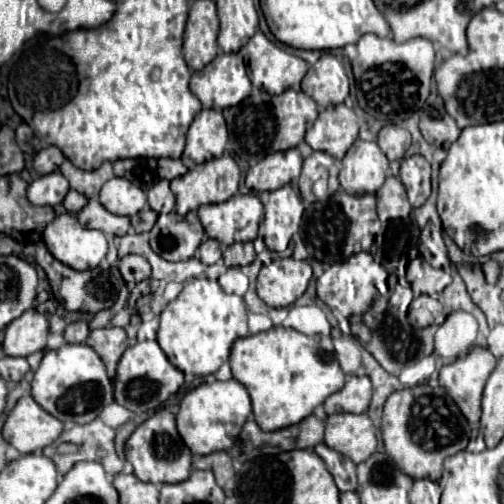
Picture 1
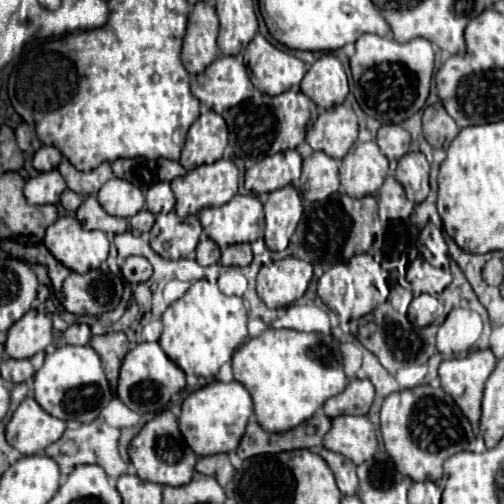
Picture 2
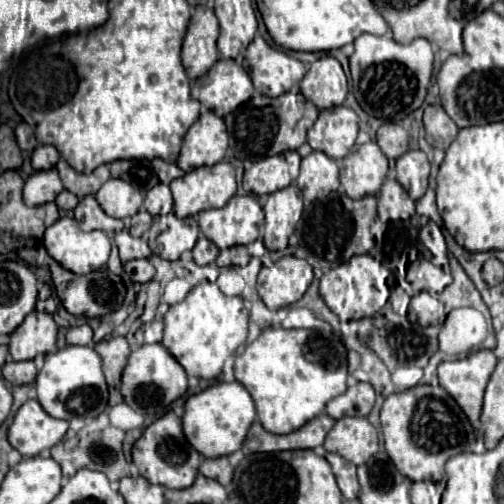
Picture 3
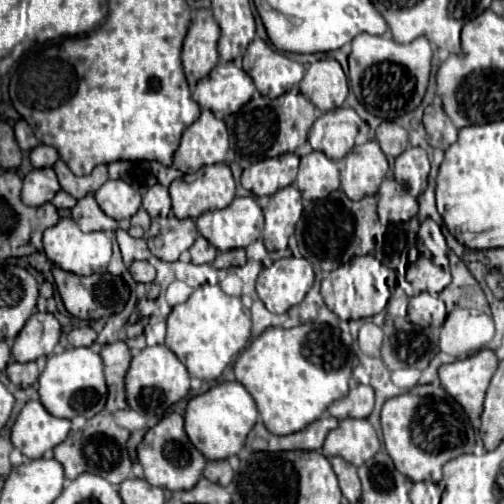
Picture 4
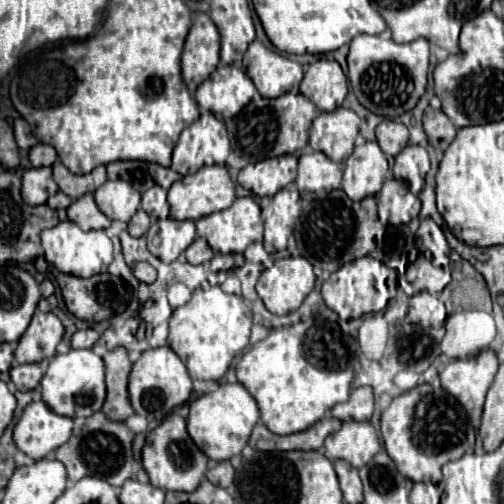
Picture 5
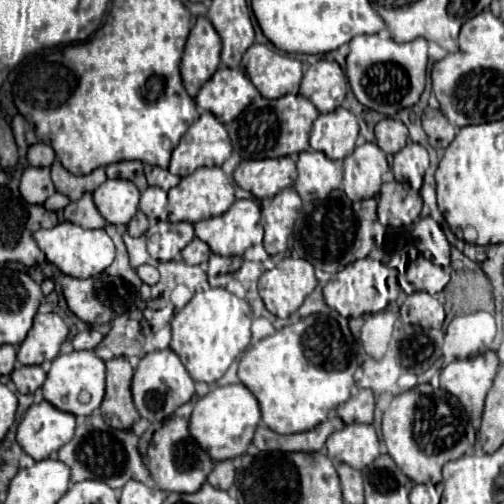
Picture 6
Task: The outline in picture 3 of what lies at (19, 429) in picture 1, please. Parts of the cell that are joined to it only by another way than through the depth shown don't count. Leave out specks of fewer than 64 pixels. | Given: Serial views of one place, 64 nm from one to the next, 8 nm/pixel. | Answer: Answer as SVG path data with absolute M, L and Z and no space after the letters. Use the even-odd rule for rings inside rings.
M28 400L14 416L14 422L8 428L10 444L22 456L38 456L42 450L58 444L68 430L66 420L52 418L44 412L38 400Z

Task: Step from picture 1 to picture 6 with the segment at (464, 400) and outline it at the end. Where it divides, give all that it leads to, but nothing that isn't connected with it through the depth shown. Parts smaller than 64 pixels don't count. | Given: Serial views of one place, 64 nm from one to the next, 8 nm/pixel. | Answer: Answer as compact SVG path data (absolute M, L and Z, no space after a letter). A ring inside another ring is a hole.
M488 350L474 358L454 360L440 372L440 388L460 400L472 418L480 418L484 398L492 386L500 362L496 352Z

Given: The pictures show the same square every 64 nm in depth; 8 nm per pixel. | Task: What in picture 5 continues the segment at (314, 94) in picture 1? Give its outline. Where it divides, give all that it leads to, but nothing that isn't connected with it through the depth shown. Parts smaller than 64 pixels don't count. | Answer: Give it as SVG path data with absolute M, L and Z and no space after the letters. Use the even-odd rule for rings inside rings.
M320 58L308 66L300 92L308 96L320 112L332 112L348 94L348 78L336 60Z

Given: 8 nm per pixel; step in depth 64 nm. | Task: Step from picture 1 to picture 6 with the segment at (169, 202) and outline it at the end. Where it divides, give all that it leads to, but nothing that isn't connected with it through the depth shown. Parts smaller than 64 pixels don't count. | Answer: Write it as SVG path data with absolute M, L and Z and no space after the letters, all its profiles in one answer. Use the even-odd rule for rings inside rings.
M146 188L140 196L140 210L148 216L148 220L166 220L166 192L162 188Z

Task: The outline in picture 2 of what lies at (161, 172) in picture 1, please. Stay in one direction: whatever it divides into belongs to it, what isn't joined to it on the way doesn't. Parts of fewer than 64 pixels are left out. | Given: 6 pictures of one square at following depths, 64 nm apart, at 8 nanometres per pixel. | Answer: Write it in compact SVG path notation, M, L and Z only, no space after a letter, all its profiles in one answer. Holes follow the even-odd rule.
M160 158L160 160L158 160L158 178L160 178L160 180L172 182L174 178L184 176L184 174L186 174L186 170L180 166L180 162L166 160L166 158Z

